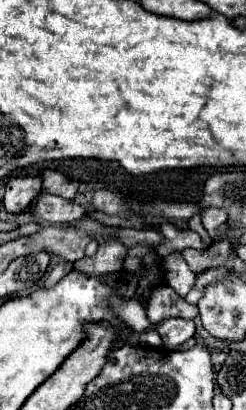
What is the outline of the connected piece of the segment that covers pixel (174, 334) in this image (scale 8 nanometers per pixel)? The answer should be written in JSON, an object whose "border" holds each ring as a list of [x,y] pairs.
{"border":[[[178,317],[178,319],[166,319],[166,321],[160,321],[160,323],[150,323],[148,327],[150,327],[150,329],[156,329],[158,333],[160,333],[160,331],[162,331],[162,333],[166,331],[166,337],[162,337],[162,339],[164,339],[165,348],[169,349],[169,351],[175,350],[182,345],[186,339],[194,337],[194,329],[196,329],[194,321],[182,319],[182,317]]]}

